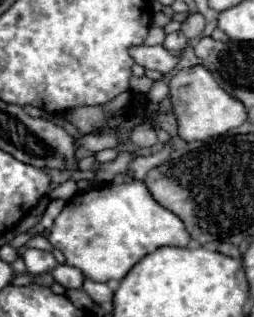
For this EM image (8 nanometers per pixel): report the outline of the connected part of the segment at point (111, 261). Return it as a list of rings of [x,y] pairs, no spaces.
[[[131,178],[121,184],[103,184],[75,194],[55,218],[49,242],[61,250],[69,266],[79,268],[89,280],[121,280],[143,256],[161,246],[187,246],[189,232],[179,216],[151,198],[145,182]]]

